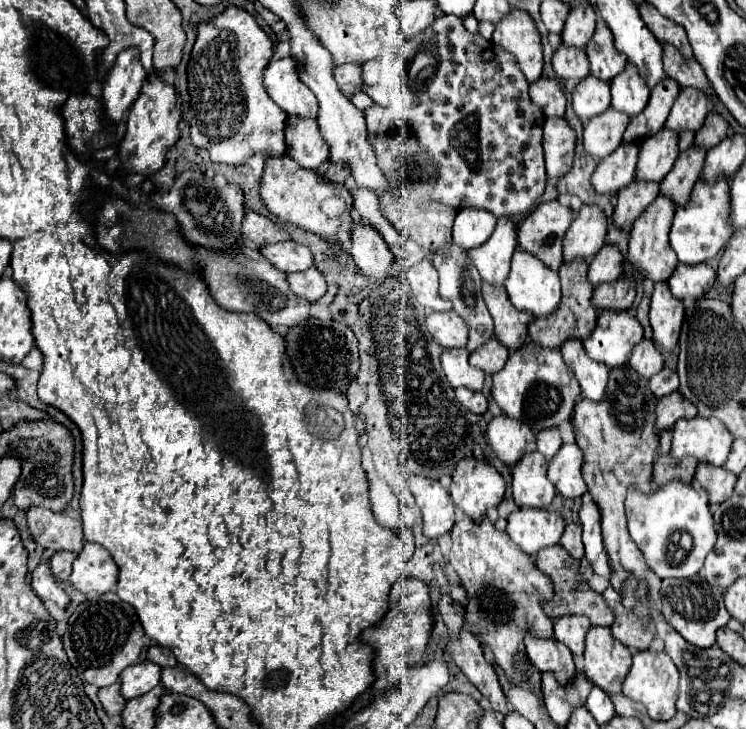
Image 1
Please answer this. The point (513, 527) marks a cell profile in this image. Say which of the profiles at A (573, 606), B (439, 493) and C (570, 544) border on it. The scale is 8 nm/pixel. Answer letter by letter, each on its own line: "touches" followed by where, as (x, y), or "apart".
A: touches (545, 546)
B: apart
C: touches (562, 534)

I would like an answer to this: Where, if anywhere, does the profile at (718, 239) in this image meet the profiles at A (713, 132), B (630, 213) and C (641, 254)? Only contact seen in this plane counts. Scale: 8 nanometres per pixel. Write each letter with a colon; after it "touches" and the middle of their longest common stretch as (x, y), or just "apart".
A: apart
B: apart
C: touches (668, 236)

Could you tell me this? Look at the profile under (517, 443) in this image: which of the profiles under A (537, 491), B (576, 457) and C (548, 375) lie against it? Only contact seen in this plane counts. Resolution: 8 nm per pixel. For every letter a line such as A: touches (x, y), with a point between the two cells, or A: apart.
A: touches (523, 456)
B: apart
C: touches (520, 421)

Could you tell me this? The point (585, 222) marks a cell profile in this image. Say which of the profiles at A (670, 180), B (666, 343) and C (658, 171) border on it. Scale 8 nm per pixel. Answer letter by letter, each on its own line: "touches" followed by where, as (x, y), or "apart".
A: apart
B: apart
C: apart

